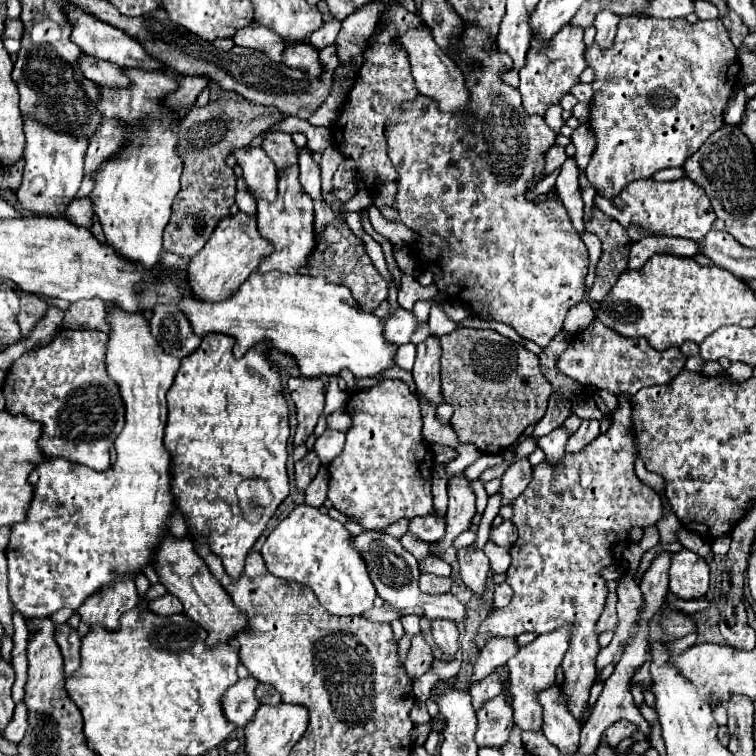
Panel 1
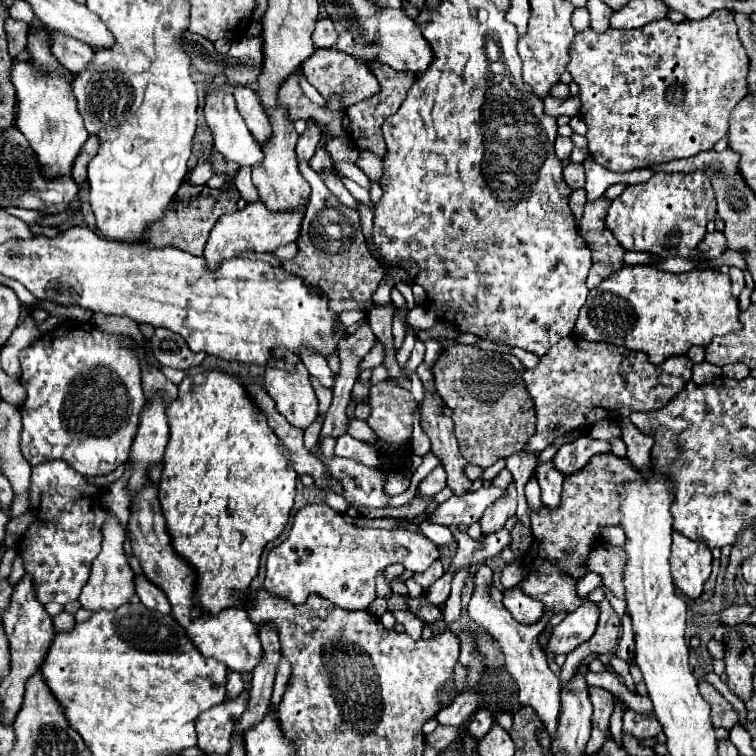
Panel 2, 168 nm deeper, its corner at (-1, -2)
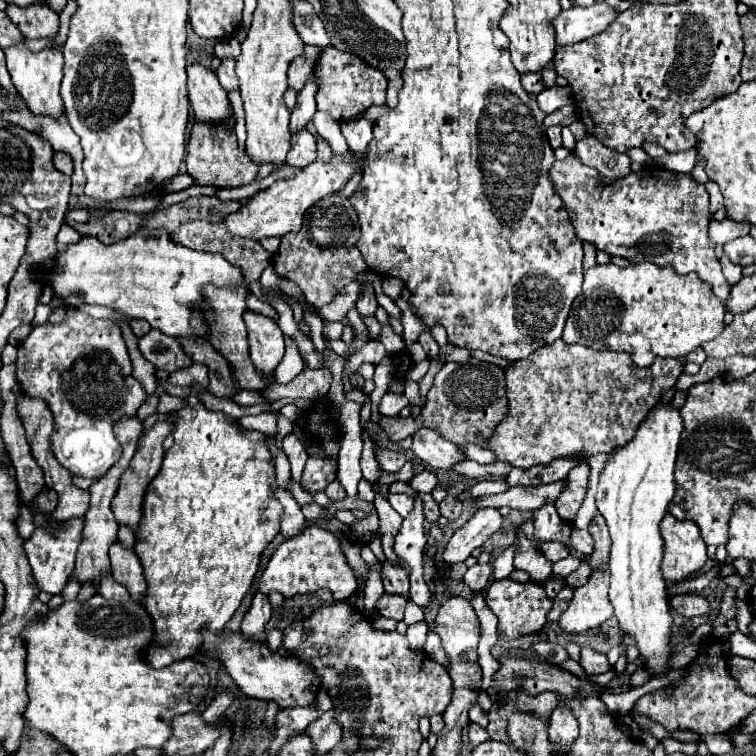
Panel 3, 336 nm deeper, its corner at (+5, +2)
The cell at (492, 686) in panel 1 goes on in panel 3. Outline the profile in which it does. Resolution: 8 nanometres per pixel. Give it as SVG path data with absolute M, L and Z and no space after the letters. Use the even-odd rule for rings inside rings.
M470 724L468 726L468 732L470 732L470 742L474 744L474 746L478 746L480 742L486 742L490 736L488 736L488 732L484 730L484 728L480 728L478 724Z

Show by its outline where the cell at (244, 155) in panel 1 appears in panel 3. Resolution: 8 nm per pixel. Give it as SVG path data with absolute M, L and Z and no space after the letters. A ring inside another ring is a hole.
M188 64L188 102L196 120L208 120L214 124L226 122L230 114L230 100L220 86L216 74L202 64Z

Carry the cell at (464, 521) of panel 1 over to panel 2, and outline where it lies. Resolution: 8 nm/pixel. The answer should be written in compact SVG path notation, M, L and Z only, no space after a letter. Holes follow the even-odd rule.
M424 392L424 400L418 408L420 412L420 426L432 440L430 452L444 464L444 470L448 474L448 488L454 492L454 496L466 496L470 494L472 480L464 474L464 466L468 464L466 458L458 452L458 444L454 438L454 422L452 418L444 416L446 404L442 402L442 396L438 392Z

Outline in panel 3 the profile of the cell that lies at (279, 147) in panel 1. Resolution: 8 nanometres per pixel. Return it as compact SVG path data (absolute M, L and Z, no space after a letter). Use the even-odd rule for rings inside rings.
M222 58L222 64L216 70L216 76L220 80L220 84L224 86L224 90L234 90L238 88L238 78L236 78L236 70L234 70L234 58Z

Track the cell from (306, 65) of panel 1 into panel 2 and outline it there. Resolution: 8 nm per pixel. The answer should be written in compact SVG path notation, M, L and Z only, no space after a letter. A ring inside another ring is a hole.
M316 48L314 54L310 58L306 58L306 62L302 62L300 72L306 76L306 80L322 94L322 96L330 96L334 92L338 92L344 98L344 106L350 106L354 102L360 102L364 98L370 98L372 94L378 92L378 80L374 78L374 74L368 70L368 64L362 60L356 60L348 54L342 54L334 48Z

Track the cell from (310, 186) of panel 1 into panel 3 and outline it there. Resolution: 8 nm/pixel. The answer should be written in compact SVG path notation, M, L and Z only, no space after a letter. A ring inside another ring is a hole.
M312 76L308 80L308 84L304 84L304 88L298 92L298 100L296 100L296 106L294 106L292 116L290 116L290 130L300 130L314 116L314 112L316 112L316 100L314 100L316 90L318 90L318 84L314 82L314 76Z

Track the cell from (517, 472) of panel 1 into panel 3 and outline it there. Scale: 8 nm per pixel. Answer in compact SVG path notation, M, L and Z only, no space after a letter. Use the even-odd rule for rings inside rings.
M484 508L478 510L454 536L444 548L444 562L446 564L458 564L464 562L472 550L480 548L496 530L500 530L504 522L504 516L496 508Z

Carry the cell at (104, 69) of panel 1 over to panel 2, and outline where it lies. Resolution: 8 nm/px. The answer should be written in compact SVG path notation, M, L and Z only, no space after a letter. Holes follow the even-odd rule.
M48 28L48 30L52 34L52 40L50 40L52 54L58 58L58 62L62 62L62 66L66 66L74 74L78 74L86 66L90 66L90 62L94 58L94 50L90 46L86 46L80 40L74 40L58 30L52 30L52 28Z

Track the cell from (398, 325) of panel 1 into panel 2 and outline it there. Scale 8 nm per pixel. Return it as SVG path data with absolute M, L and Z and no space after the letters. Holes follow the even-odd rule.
M376 344L376 346L364 356L364 360L362 360L362 364L360 364L360 370L374 368L374 366L382 364L382 360L384 360L384 346L382 346L382 344Z

